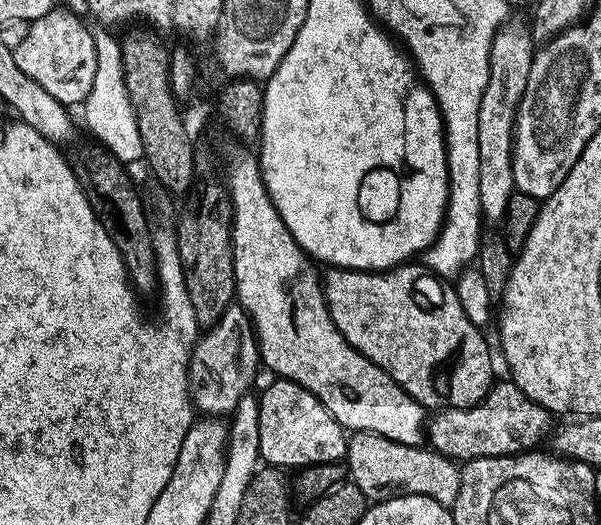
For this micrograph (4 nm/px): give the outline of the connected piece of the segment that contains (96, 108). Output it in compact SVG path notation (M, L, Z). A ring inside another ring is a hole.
M99 41L95 50L95 78L86 101L82 102L83 117L97 137L110 151L110 156L120 163L140 160L143 144L137 127L135 109L131 105L127 78L121 68L121 53L111 41Z

